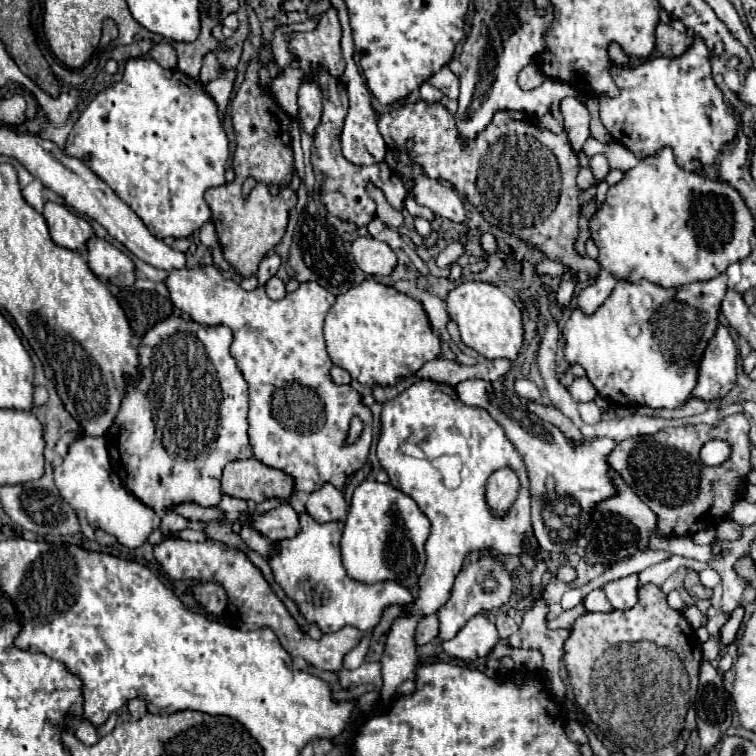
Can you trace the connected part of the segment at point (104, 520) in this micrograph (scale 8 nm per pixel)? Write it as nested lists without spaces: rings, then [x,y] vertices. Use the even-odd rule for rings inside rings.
[[[82,436],[70,446],[64,462],[54,470],[54,480],[64,500],[76,512],[82,512],[92,528],[100,528],[116,536],[122,546],[138,548],[146,544],[148,536],[160,526],[160,516],[152,508],[144,506],[126,488],[119,488],[120,484],[110,480],[110,474],[112,474],[112,466],[106,450],[106,440]]]

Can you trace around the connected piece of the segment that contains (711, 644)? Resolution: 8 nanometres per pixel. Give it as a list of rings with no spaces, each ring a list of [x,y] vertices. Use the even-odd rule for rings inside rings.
[[[708,638],[708,640],[702,644],[702,658],[704,658],[704,660],[708,660],[708,662],[716,660],[716,658],[719,657],[719,645],[719,638]]]

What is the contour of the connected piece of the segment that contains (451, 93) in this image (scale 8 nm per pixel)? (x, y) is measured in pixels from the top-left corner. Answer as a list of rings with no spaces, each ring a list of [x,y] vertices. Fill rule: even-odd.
[[[444,66],[440,72],[436,72],[430,80],[428,80],[428,84],[432,84],[434,88],[438,88],[444,96],[448,96],[448,98],[458,98],[458,78],[450,72],[450,68],[448,66]]]

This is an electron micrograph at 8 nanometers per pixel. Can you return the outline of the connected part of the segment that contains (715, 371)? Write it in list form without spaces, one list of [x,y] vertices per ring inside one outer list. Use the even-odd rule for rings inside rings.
[[[718,324],[716,334],[708,342],[704,356],[700,358],[698,378],[696,378],[696,388],[692,390],[692,398],[702,398],[704,402],[724,398],[734,388],[738,357],[728,328]]]

